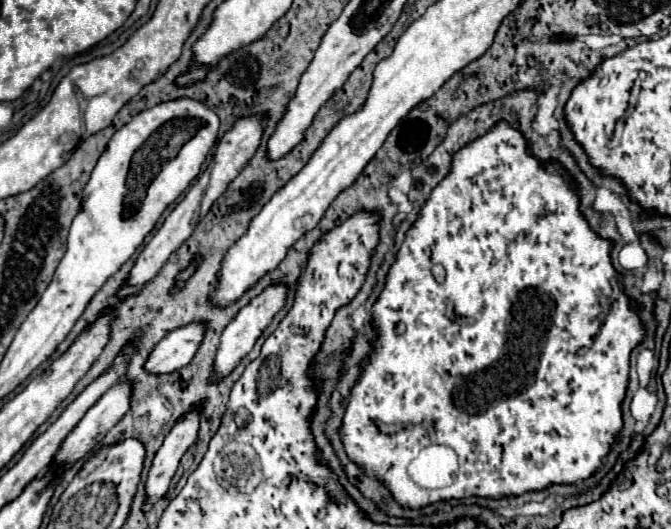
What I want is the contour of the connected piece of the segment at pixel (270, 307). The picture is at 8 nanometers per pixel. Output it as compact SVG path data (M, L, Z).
M281 284L269 286L269 288L265 288L255 300L251 300L251 302L229 322L229 326L223 330L221 342L219 342L219 346L217 346L211 382L217 384L221 378L229 376L229 374L239 366L239 362L241 362L241 360L249 354L249 350L253 348L255 340L261 336L261 332L263 332L263 330L267 328L267 324L273 320L273 316L283 308L285 296L287 296L287 288L285 288L285 286L281 286Z

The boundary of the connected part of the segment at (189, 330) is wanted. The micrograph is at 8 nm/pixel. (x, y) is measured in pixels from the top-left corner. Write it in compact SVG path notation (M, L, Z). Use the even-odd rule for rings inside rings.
M199 322L169 332L161 342L153 346L145 362L145 372L167 374L187 366L201 344L203 332L205 326Z

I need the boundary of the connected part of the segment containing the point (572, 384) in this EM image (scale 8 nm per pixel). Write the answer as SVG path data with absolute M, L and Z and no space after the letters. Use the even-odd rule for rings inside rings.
M499 120L491 130L487 130L483 136L471 140L469 144L465 144L463 148L459 148L455 154L453 154L453 162L451 162L451 172L431 190L431 196L425 200L423 208L419 210L419 218L411 224L411 228L407 230L405 234L405 240L395 256L395 262L391 264L387 276L385 276L385 286L381 290L381 294L377 296L375 304L371 306L371 320L373 320L373 330L377 332L375 340L371 342L371 350L361 366L361 374L359 374L359 380L357 384L351 388L349 396L347 396L347 402L345 402L345 414L343 414L343 424L339 428L339 434L341 434L341 442L343 442L343 448L345 448L345 454L349 456L349 460L353 464L357 464L361 470L365 470L367 474L373 474L385 488L389 488L393 500L397 504L401 504L403 508L425 508L429 504L435 504L439 500L461 500L461 498L469 498L469 496L483 496L483 498L511 498L511 496L521 496L525 492L541 492L541 490L547 490L549 486L553 484L575 484L575 482L583 482L587 478L591 478L603 464L603 458L607 458L607 454L611 452L613 444L617 442L617 436L619 432L623 430L623 414L621 414L621 402L625 400L625 392L627 392L627 384L629 384L629 356L631 356L631 350L635 346L639 346L643 340L645 340L645 328L643 328L643 322L639 318L639 304L631 304L631 300L627 298L627 294L623 292L623 286L619 292L613 290L613 276L615 280L621 280L621 276L617 274L617 270L613 268L611 264L611 248L613 248L613 242L607 240L607 238L601 238L599 234L595 234L587 222L587 218L579 212L579 192L573 184L573 180L567 176L567 170L563 168L561 162L555 162L551 160L547 166L535 158L533 154L527 152L527 140L523 136L523 132L519 132L517 128L509 126L507 120ZM433 264L441 264L445 270L447 270L447 278L445 278L445 284L437 284L435 278L431 276L431 268ZM429 444L445 444L445 446L451 446L455 452L457 452L457 460L459 460L459 474L455 478L455 482L447 488L439 488L439 490L423 490L419 486L415 486L409 476L407 476L407 466L409 462Z

